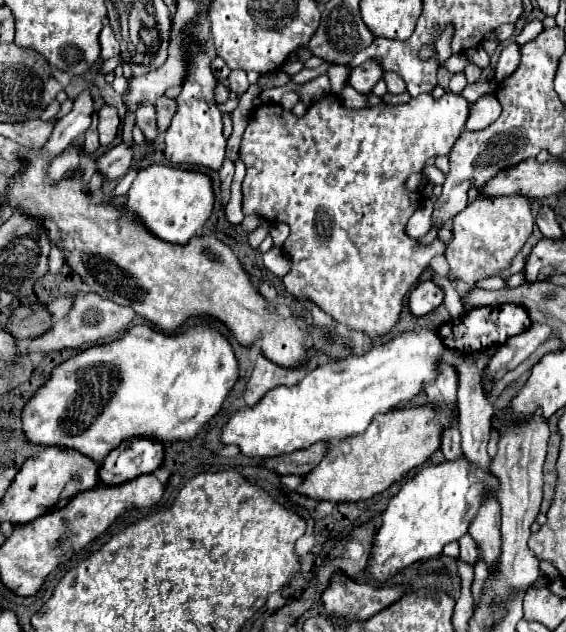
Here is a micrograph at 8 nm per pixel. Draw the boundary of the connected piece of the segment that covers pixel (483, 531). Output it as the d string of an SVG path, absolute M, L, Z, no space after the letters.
M488 500L484 508L472 520L468 534L476 540L482 556L486 558L488 566L496 564L500 556L500 504L498 500Z

